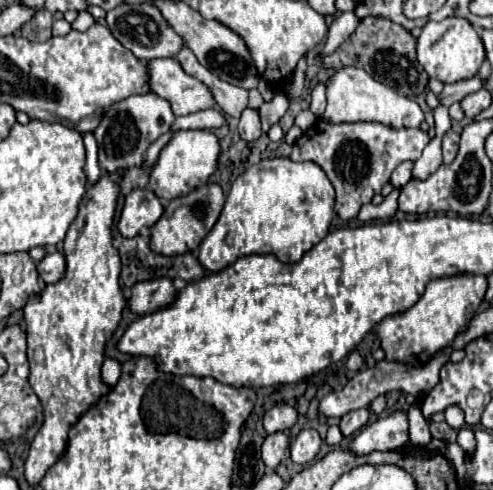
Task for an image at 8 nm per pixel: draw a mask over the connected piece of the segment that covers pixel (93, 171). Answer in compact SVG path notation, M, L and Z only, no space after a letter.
M85 134L85 148L87 148L87 164L85 164L85 174L87 174L87 184L95 184L101 178L101 166L97 160L97 144L93 134Z

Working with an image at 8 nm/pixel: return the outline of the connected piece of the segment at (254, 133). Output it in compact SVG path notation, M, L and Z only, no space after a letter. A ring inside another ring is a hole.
M245 108L241 118L239 118L239 134L245 142L253 142L261 136L261 122L259 122L259 110L255 108Z

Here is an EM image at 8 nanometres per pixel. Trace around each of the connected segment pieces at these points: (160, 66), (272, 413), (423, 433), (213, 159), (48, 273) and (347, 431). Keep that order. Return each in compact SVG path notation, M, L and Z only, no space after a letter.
M159 58L151 60L147 66L151 90L169 100L175 116L207 110L215 104L211 90L201 80L187 74L179 60Z
M281 404L281 406L271 408L271 410L265 414L265 418L263 418L263 426L265 426L267 434L287 430L287 428L291 428L295 422L297 422L297 410L291 408L291 406L287 406L287 404Z
M411 406L407 410L407 414L409 414L409 438L411 438L411 444L427 446L431 442L431 434L429 434L429 424L423 420L419 406Z
M177 130L171 140L163 146L157 162L153 164L149 176L149 188L161 200L173 200L177 196L185 196L197 186L205 184L207 178L215 172L219 158L219 140L213 132L207 130Z
M53 252L53 254L47 254L39 266L39 276L45 284L55 284L59 282L63 276L65 276L65 256L61 252Z
M359 408L359 410L351 410L351 412L347 412L347 414L341 418L341 422L339 422L341 434L343 434L343 436L351 436L351 434L355 434L359 428L365 426L367 418L369 418L369 408Z

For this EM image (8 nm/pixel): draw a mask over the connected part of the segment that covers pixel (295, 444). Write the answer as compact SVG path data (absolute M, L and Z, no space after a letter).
M313 428L301 430L297 438L291 442L291 460L295 464L309 464L319 454L319 448L321 448L319 432Z

